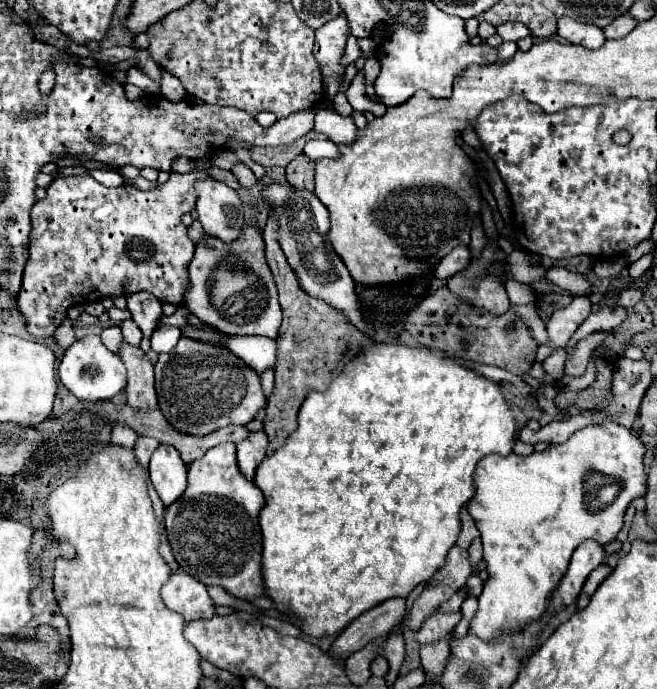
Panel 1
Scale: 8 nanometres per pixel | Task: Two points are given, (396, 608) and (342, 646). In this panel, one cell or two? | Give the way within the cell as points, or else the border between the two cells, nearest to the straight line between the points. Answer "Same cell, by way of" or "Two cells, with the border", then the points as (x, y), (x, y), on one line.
Same cell, by way of (369, 631)

